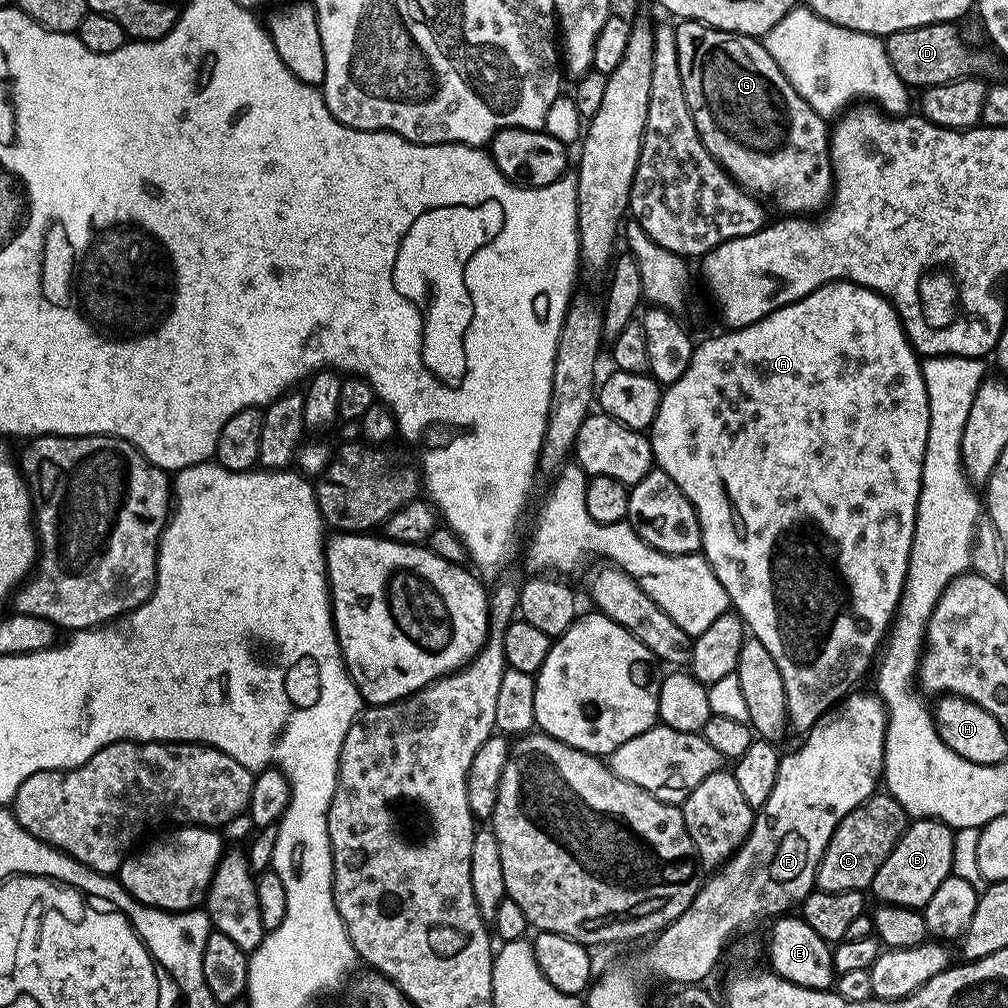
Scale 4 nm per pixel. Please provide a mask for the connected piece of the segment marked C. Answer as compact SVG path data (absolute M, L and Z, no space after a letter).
M873 794L853 812L846 814L846 818L842 818L834 830L816 871L816 888L822 892L858 892L867 889L878 866L886 862L890 850L894 850L909 823L910 817L892 796Z

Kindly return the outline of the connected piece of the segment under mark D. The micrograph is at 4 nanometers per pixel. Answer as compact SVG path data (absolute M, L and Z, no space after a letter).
M952 22L943 24L927 24L917 28L898 30L894 34L883 37L886 46L886 58L890 58L890 66L894 66L894 74L902 78L909 89L923 90L933 88L935 84L950 84L954 80L965 78L992 78L1002 63L995 51L983 52L980 48L971 48L960 37L957 25Z

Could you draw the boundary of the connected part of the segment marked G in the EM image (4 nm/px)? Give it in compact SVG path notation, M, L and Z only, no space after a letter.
M680 20L675 30L686 106L692 112L692 121L706 150L745 192L757 198L769 196L784 211L781 213L819 213L834 191L830 128L825 117L818 115L794 90L757 37L723 32L697 20Z

